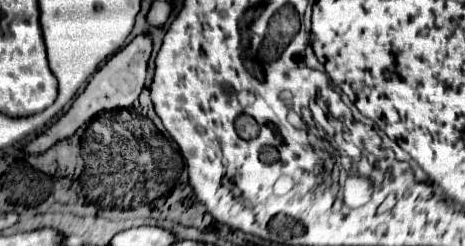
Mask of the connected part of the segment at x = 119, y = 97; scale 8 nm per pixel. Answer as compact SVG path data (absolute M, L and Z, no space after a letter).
M136 36L124 50L116 52L90 80L90 84L86 86L86 90L74 100L74 104L64 112L64 116L60 120L56 120L48 130L44 130L40 136L36 136L30 144L22 146L24 154L44 154L46 150L50 150L54 144L70 138L82 124L86 124L92 116L96 116L98 112L104 110L114 110L114 108L128 108L142 92L144 88L144 80L146 80L146 64L152 52L152 42L148 36Z

